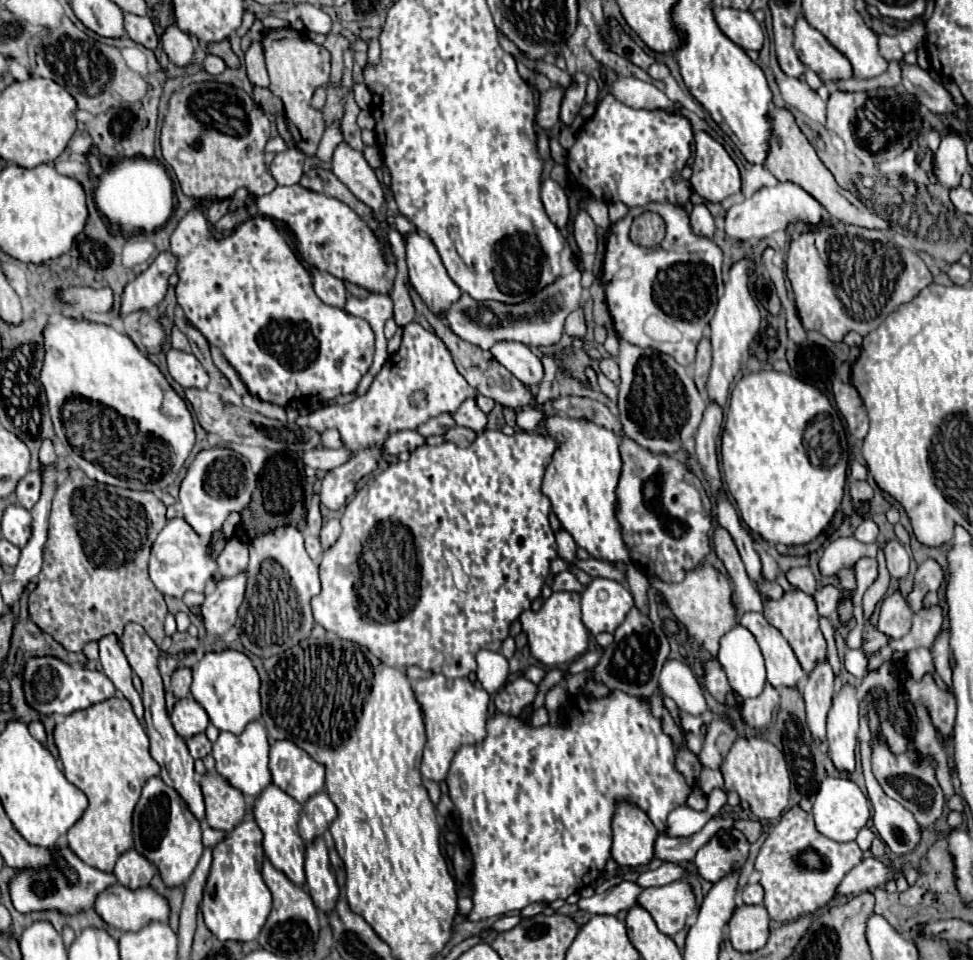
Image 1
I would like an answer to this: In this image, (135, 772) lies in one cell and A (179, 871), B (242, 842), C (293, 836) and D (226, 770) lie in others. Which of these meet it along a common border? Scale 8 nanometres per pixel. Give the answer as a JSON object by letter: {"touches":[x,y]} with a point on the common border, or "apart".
{"A":{"touches":[134,808]},"B":"apart","C":"apart","D":"apart"}

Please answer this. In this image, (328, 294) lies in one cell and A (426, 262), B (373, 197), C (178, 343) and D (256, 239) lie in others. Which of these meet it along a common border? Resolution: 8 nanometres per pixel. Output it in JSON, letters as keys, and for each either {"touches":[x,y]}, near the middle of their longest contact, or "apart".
{"A":"apart","B":"apart","C":"apart","D":{"touches":[319,297]}}

